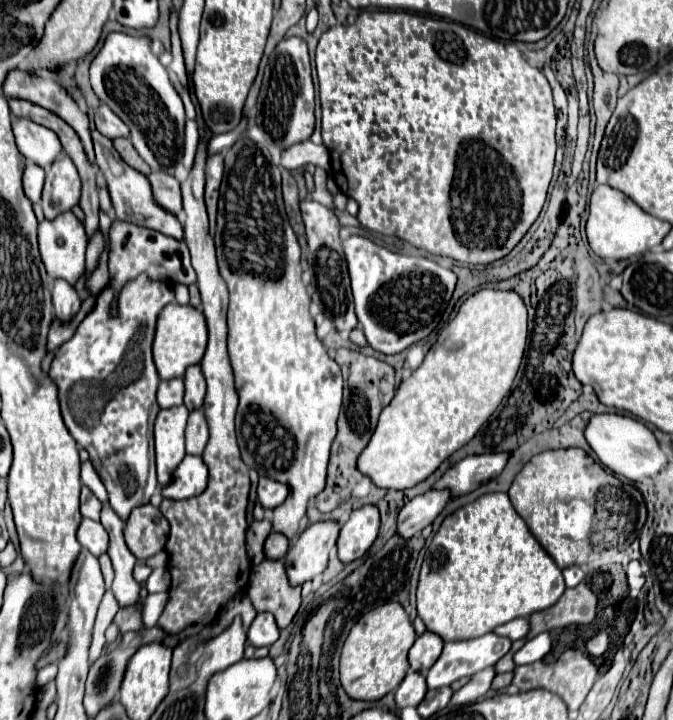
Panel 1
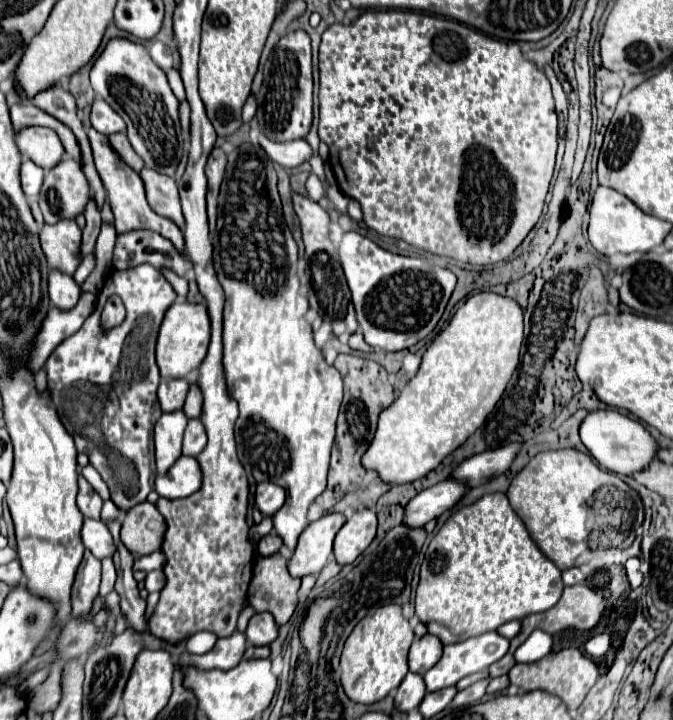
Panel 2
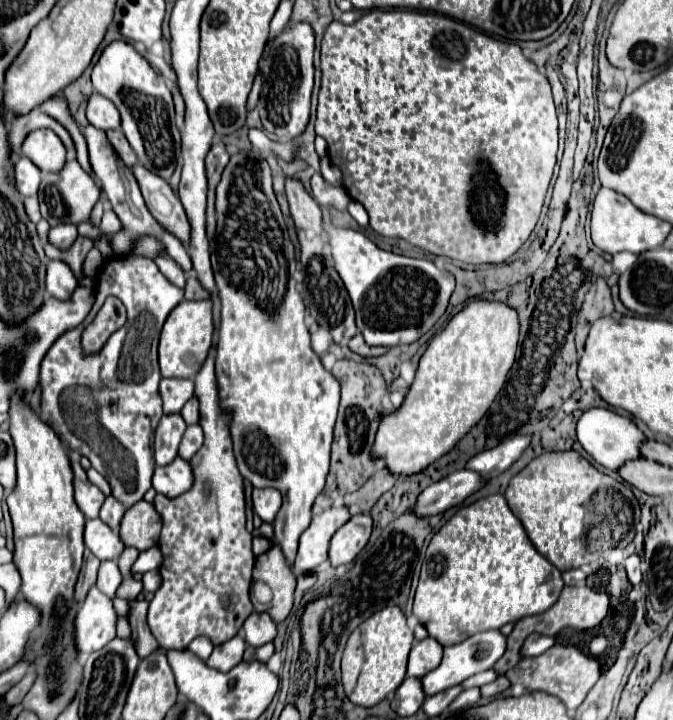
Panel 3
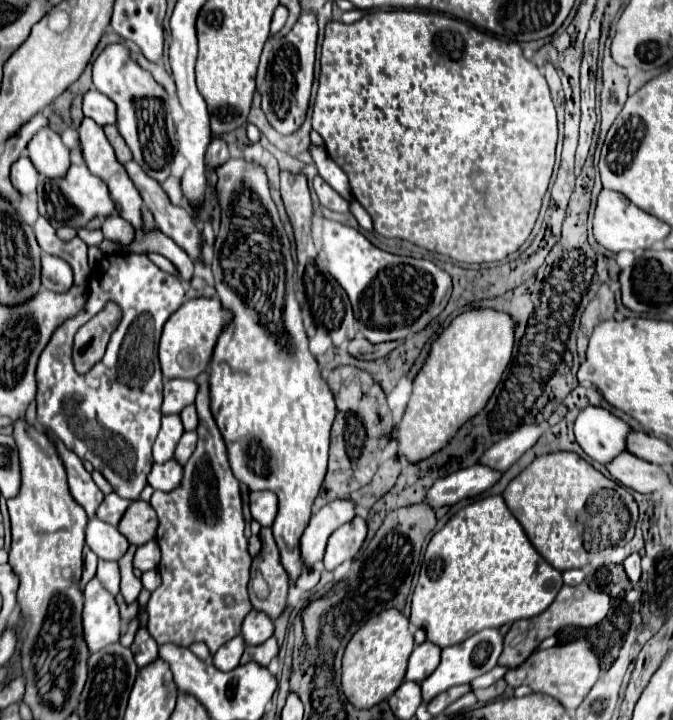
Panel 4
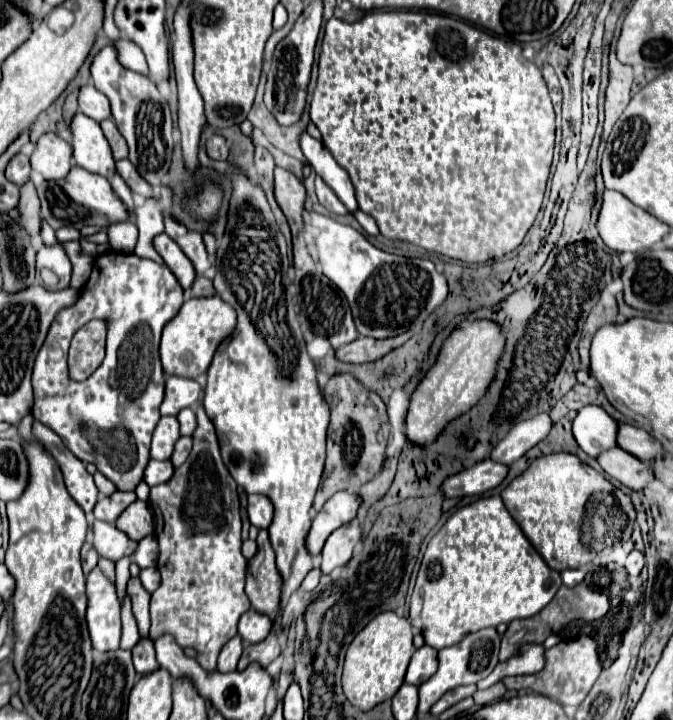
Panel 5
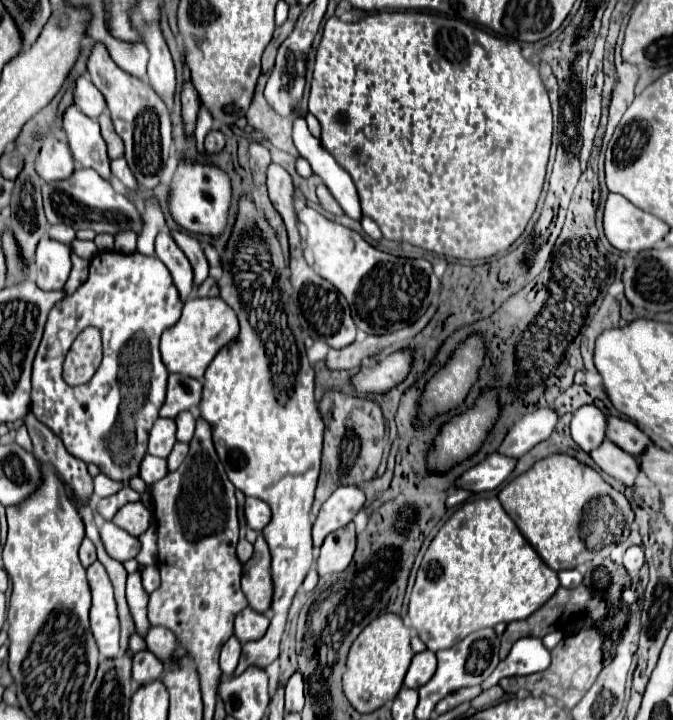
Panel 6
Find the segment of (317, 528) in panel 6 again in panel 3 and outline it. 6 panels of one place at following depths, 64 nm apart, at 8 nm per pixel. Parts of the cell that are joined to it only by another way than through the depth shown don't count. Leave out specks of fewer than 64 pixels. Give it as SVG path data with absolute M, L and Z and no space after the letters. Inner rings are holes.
M344 506L328 508L322 514L314 516L312 524L300 536L300 546L292 570L306 574L314 572L322 562L326 562L330 538L346 520L350 520L350 512Z

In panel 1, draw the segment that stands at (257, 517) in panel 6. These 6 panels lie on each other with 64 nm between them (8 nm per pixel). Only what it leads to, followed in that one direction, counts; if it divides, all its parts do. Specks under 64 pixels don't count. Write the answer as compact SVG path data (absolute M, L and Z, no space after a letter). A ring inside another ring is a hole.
M262 476L258 482L258 500L264 508L276 508L280 506L288 496L288 486L280 484L268 476Z

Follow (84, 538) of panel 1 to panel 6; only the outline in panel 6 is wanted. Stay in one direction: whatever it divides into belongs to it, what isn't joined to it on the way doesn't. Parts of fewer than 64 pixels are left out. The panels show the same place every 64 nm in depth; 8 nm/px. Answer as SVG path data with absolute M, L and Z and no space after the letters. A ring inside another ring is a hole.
M102 522L98 530L100 530L102 544L104 544L110 558L114 558L118 562L126 562L130 558L136 558L136 554L140 550L138 538L130 536L126 530L114 526L112 522Z

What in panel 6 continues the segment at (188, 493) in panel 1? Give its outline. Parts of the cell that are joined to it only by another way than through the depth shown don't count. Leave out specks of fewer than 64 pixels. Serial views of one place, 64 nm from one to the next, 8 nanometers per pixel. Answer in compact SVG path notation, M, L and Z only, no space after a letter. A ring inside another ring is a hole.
M150 454L144 456L144 464L140 466L140 478L148 486L162 480L166 474L168 474L168 464L162 458L156 458L156 456L150 456Z

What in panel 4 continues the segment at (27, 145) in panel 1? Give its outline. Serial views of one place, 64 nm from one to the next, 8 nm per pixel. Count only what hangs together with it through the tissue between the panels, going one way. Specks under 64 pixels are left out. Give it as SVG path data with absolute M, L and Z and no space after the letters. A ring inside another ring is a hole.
M42 128L26 146L28 158L36 170L48 178L64 176L70 166L70 150L52 128Z

